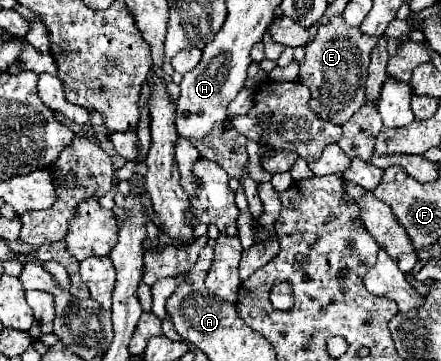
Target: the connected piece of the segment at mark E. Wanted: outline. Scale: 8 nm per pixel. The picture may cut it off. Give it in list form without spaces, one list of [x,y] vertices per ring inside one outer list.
[[[341,16],[321,26],[315,38],[305,46],[305,60],[299,66],[299,82],[311,90],[309,106],[325,122],[343,124],[365,104],[365,78],[369,54],[377,38],[365,38],[359,28],[347,26]]]

